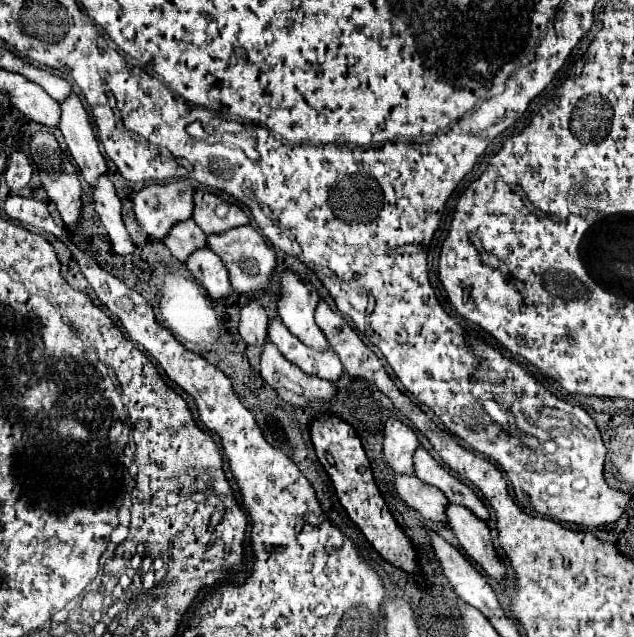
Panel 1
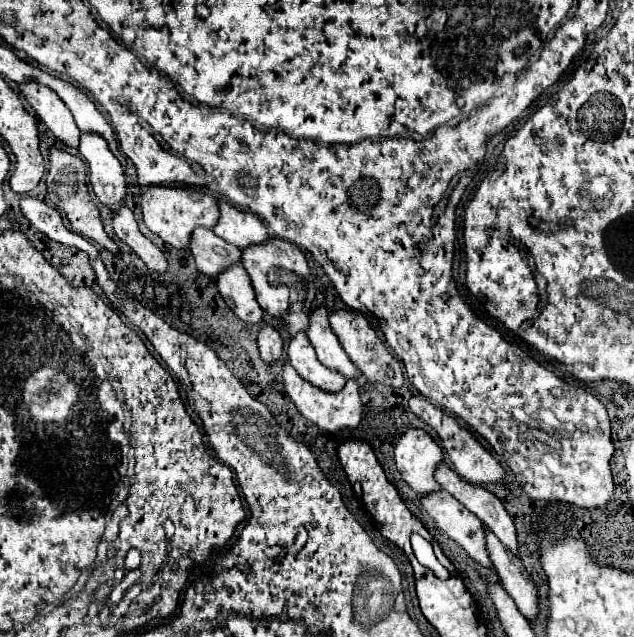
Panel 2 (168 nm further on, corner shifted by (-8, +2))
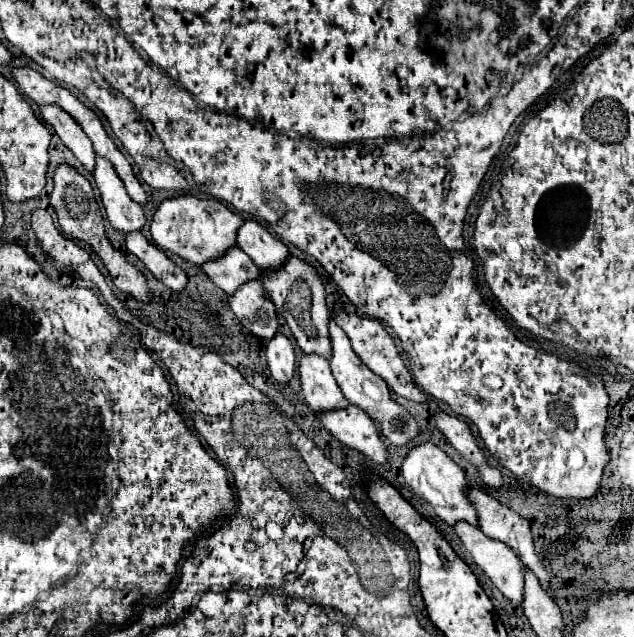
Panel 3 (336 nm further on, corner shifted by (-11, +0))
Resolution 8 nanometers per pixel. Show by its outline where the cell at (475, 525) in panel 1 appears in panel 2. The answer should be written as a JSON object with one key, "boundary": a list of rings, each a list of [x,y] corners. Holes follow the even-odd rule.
{"boundary":[[[487,527],[483,529],[485,529],[485,545],[489,551],[489,559],[493,561],[493,567],[505,591],[513,597],[519,611],[527,619],[533,619],[537,615],[537,589],[531,577],[527,575],[519,557],[513,555],[509,549],[505,549],[505,545],[501,545],[501,541],[495,537],[493,531],[489,531]]]}

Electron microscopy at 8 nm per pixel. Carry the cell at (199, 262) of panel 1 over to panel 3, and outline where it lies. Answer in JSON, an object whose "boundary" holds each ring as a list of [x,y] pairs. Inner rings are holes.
{"boundary":[[[260,281],[244,283],[244,287],[230,297],[230,307],[240,323],[264,341],[270,341],[280,331],[276,307],[264,293],[264,285]]]}

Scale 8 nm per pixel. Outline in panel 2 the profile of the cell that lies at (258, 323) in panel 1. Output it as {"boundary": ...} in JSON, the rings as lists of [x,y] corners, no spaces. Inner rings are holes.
{"boundary":[[[263,325],[259,329],[259,335],[257,335],[257,345],[259,345],[259,351],[261,351],[261,359],[265,363],[273,363],[281,357],[281,351],[283,351],[283,339],[281,335],[277,333],[277,329],[273,325]]]}

